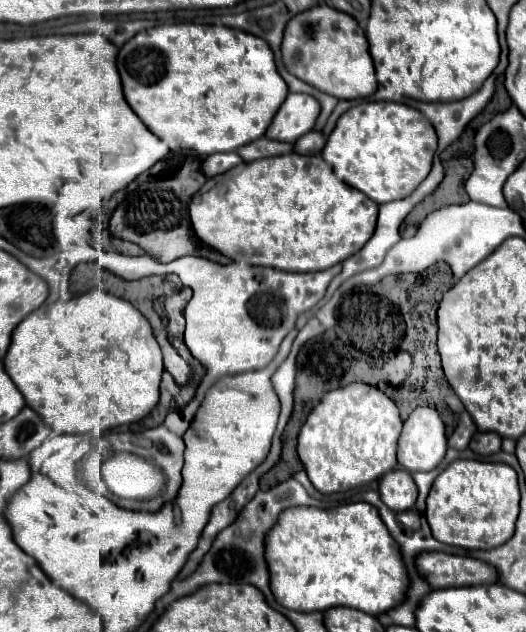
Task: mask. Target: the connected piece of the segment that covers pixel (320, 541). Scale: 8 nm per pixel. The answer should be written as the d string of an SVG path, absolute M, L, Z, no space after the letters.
M367 502L345 504L329 510L313 506L287 508L267 532L265 556L269 566L269 586L275 600L297 612L323 612L333 606L349 606L375 616L399 604L407 590L407 574L399 546L389 536L375 506Z

